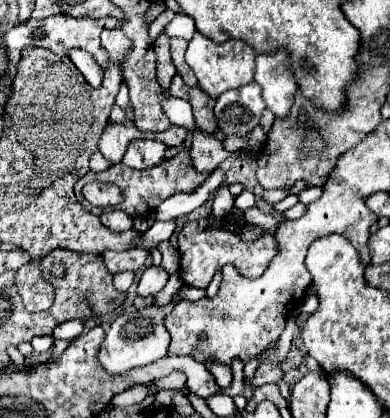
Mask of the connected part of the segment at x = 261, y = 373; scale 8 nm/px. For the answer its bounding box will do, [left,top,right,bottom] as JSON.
[243,362,283,398]

